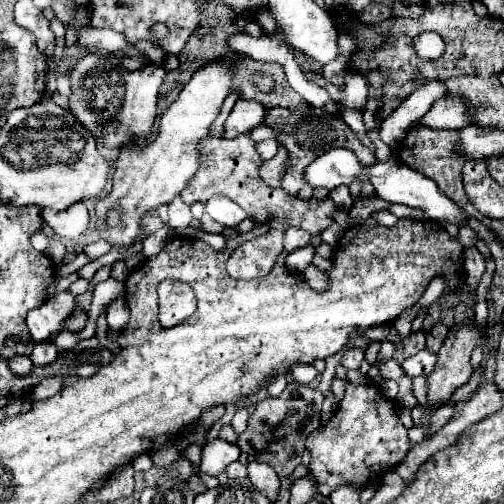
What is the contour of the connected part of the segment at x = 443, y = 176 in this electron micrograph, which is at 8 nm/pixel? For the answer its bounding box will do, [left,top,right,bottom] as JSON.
[399,127,475,215]

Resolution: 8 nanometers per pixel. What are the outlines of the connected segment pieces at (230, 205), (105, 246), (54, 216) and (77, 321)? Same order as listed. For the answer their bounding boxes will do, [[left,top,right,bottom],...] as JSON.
[[205,197,249,229],[83,243,111,261],[41,202,89,241],[65,311,87,331]]

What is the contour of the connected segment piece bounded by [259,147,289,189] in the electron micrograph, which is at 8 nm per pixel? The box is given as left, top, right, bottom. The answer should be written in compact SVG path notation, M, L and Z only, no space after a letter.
M281 147L273 159L261 163L261 167L259 167L259 175L261 175L261 179L263 179L271 189L281 187L281 177L283 177L287 159L289 159L289 157L287 157L287 149Z

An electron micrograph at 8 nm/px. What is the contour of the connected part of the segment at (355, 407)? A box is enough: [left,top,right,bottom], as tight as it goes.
[307,385,409,497]

